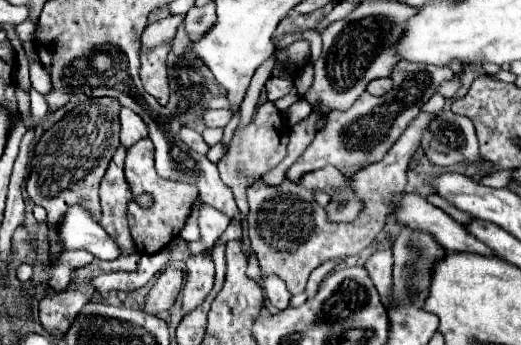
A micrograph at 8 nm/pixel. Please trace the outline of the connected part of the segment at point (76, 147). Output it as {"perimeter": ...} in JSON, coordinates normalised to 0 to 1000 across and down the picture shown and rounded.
{"perimeter":[[[203,278],[192,290],[165,290],[146,313],[138,313],[115,354],[107,354],[69,423],[50,551],[61,586],[92,614],[92,655],[96,655],[92,701],[100,742],[115,736],[115,713],[107,707],[104,690],[104,655],[111,649],[111,638],[119,638],[123,614],[138,591],[157,591],[173,603],[180,632],[192,638],[188,539],[219,441],[230,423],[226,412],[230,313],[234,301],[226,301],[226,290],[211,290]]]}

